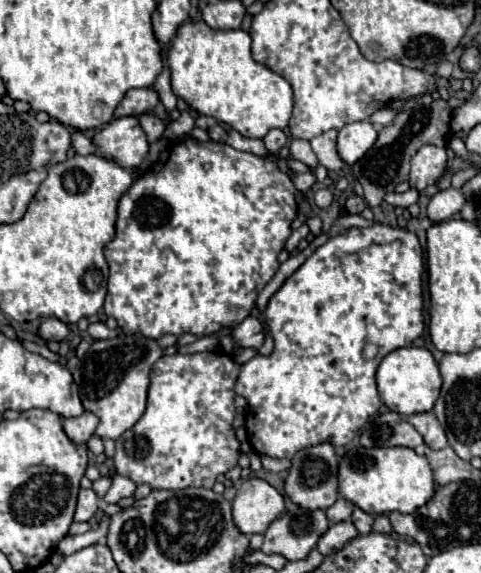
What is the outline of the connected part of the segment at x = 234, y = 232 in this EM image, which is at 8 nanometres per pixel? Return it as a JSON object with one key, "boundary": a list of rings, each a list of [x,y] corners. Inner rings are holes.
{"boundary":[[[186,139],[186,141],[179,141],[175,144],[168,148],[168,155],[166,153],[161,155],[157,162],[151,166],[151,169],[149,168],[142,177],[138,177],[132,183],[132,187],[122,195],[122,199],[118,203],[116,233],[110,239],[110,243],[106,243],[106,247],[104,247],[104,257],[106,257],[108,267],[110,267],[104,313],[108,317],[114,317],[118,321],[118,327],[124,333],[138,333],[138,335],[144,335],[148,339],[158,339],[166,333],[176,335],[176,337],[184,335],[184,333],[208,337],[212,333],[218,333],[220,329],[236,327],[238,323],[242,323],[250,315],[252,307],[256,305],[258,293],[264,289],[264,285],[278,271],[278,267],[280,267],[278,253],[284,249],[286,239],[292,233],[290,223],[296,217],[296,201],[294,201],[296,189],[294,189],[292,181],[288,179],[288,175],[284,175],[272,161],[268,163],[266,159],[262,159],[254,153],[236,151],[234,147],[230,147],[226,143],[214,143],[214,141],[200,143],[196,139]]]}

